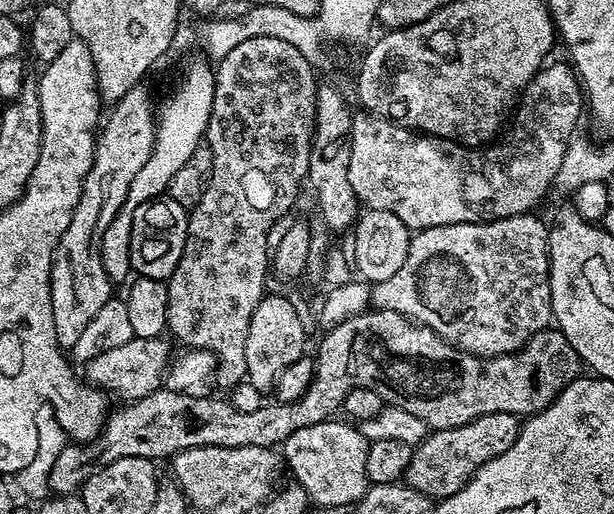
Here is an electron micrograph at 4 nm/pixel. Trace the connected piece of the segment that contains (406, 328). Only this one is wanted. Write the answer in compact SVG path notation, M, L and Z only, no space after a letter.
M369 308L364 313L351 315L338 326L326 329L317 346L313 364L313 383L298 402L274 401L273 406L263 404L255 412L241 414L233 407L232 401L216 396L196 398L181 395L166 388L151 392L142 398L134 398L122 410L114 409L105 420L101 434L92 440L80 444L67 444L63 452L55 460L55 468L51 468L49 488L54 495L77 494L82 484L107 464L115 460L123 460L127 456L139 456L150 460L168 459L192 446L222 446L223 448L239 448L240 446L280 447L287 436L299 432L299 428L330 421L336 410L342 409L347 392L357 386L371 388L371 392L379 392L382 403L404 408L419 416L429 425L430 431L446 430L467 424L479 416L487 416L491 412L507 412L518 416L532 416L546 410L553 401L567 388L567 384L582 377L583 363L575 348L567 344L567 336L556 328L546 328L535 332L527 344L513 354L500 354L494 358L478 358L476 354L465 351L445 341L431 328L414 324L394 310Z

